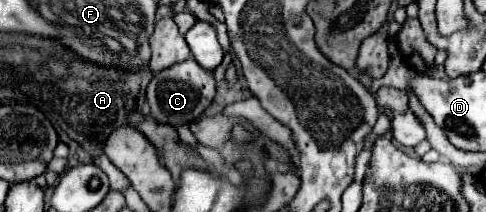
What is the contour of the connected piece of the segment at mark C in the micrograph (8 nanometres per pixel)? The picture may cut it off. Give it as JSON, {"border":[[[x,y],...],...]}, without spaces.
{"border":[[[187,58],[185,62],[173,64],[171,68],[165,68],[157,74],[153,74],[153,80],[147,86],[147,104],[151,110],[151,118],[159,124],[169,126],[187,126],[193,120],[197,120],[205,108],[211,104],[215,96],[215,78],[209,70],[201,68],[195,58]]]}

